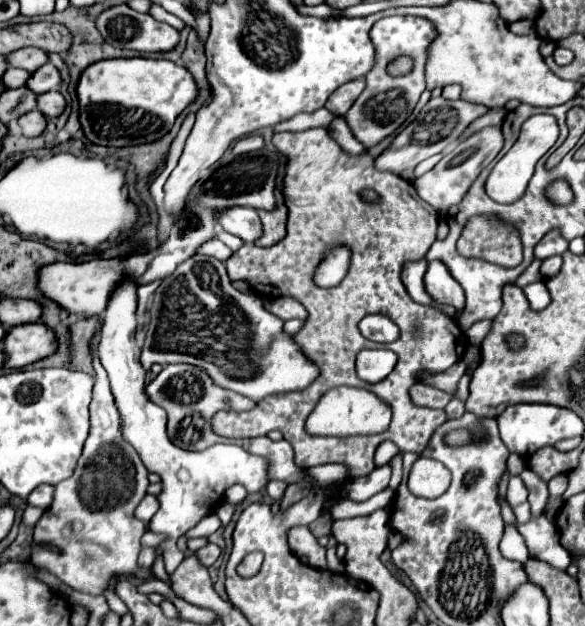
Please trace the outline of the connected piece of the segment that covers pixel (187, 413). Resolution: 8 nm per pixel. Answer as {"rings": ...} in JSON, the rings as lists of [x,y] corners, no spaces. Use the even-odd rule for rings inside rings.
{"rings":[[[179,363],[179,365],[167,365],[149,385],[147,385],[149,399],[163,407],[167,411],[167,433],[175,445],[189,451],[203,451],[215,443],[223,443],[223,437],[215,435],[211,431],[211,417],[219,409],[231,409],[231,411],[249,411],[255,407],[255,403],[239,393],[219,389],[211,383],[207,373],[199,367]]]}

